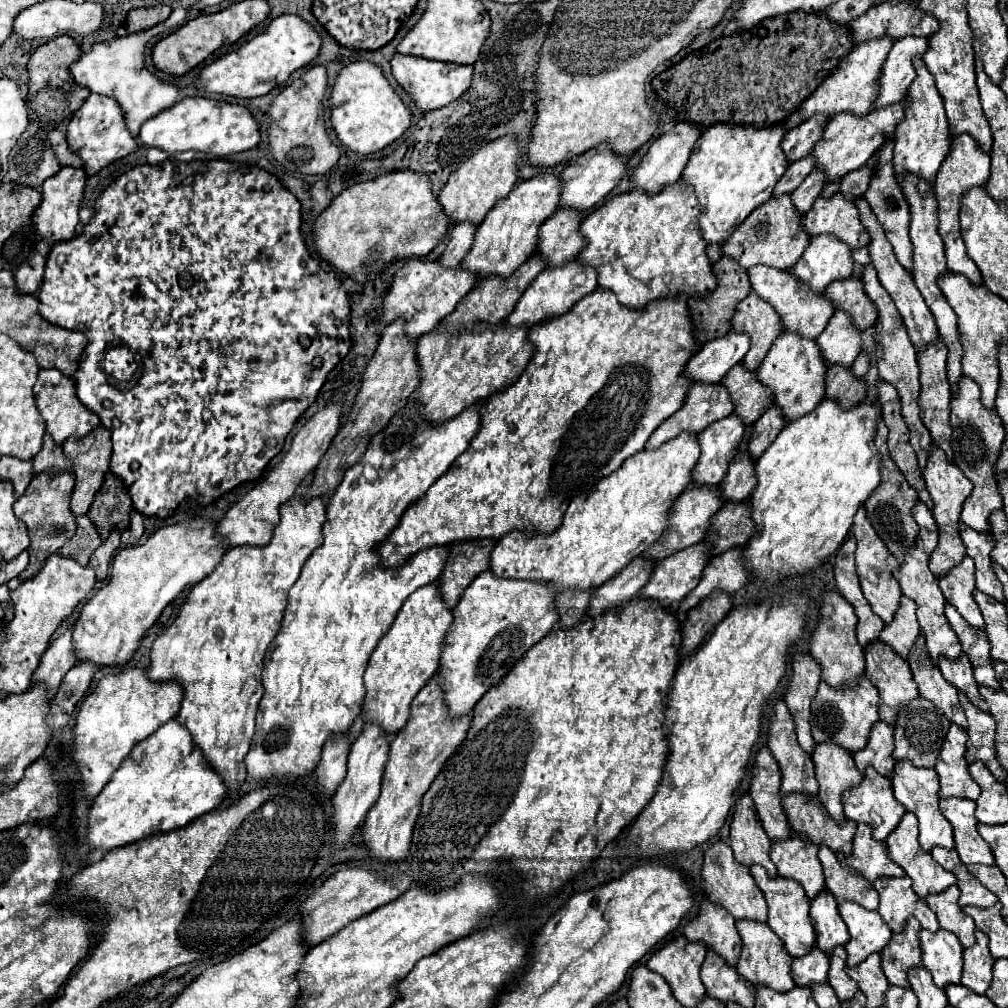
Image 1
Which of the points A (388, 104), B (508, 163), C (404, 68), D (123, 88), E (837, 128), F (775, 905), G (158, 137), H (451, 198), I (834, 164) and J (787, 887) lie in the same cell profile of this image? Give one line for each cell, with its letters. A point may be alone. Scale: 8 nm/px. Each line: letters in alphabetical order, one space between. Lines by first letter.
A
B H
C
D
E I
F J
G

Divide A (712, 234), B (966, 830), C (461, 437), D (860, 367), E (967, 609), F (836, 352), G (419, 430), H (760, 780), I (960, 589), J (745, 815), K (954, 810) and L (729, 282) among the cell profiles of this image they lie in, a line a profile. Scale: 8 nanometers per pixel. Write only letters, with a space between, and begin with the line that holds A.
A
B K
C G
D
E I
F
H
J
L

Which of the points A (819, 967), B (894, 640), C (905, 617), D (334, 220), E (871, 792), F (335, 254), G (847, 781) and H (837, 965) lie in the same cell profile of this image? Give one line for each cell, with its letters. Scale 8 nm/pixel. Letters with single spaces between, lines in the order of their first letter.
A
B C
D F
E
G
H

